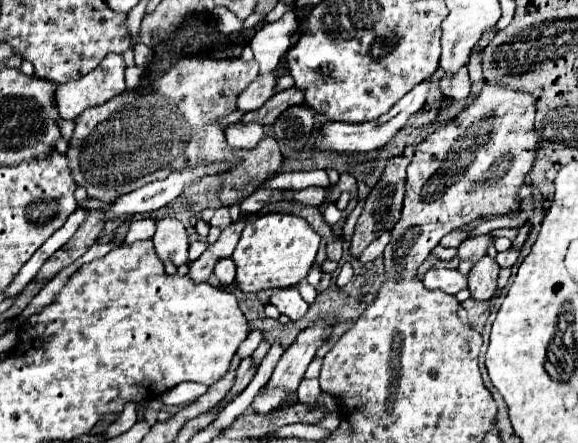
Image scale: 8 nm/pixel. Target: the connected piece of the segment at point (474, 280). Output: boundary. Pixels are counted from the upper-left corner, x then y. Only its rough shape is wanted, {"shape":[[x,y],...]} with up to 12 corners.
{"shape":[[487,255],[469,273],[475,301],[495,297],[499,265]]}

